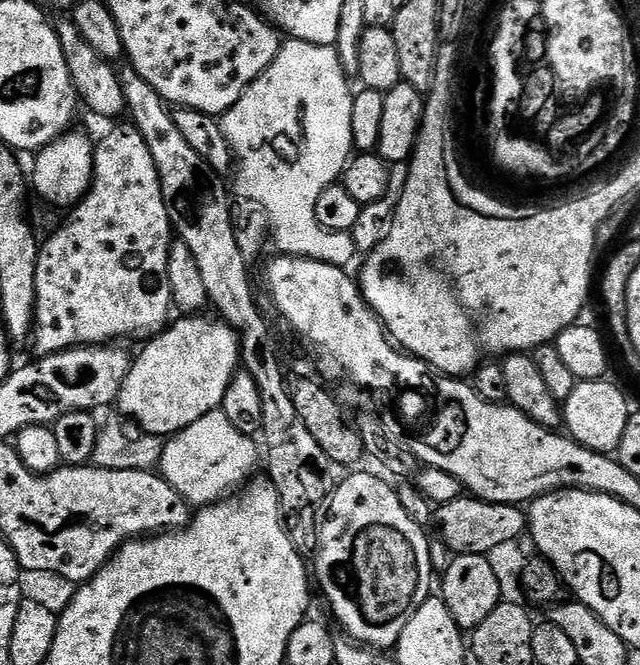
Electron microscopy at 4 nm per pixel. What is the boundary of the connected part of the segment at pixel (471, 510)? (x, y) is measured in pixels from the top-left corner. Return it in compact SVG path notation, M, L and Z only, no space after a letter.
M479 498L451 500L439 505L435 512L436 524L440 527L439 539L449 553L457 556L488 556L495 548L500 548L503 544L512 544L520 535L525 535L528 526L523 507L515 504L492 504L489 500Z

